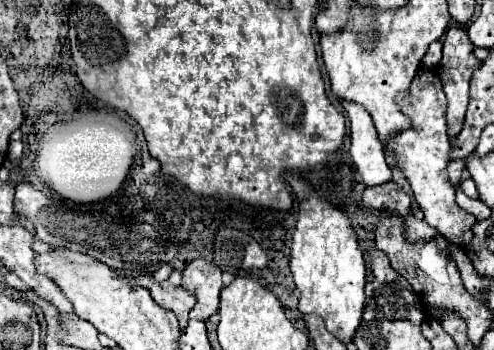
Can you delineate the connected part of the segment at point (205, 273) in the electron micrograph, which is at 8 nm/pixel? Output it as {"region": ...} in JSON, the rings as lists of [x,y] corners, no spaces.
{"region":[[[195,259],[193,263],[189,263],[183,271],[183,287],[197,297],[197,303],[189,313],[191,319],[205,321],[217,311],[219,291],[223,283],[221,271],[213,263],[207,263],[205,259]]]}

